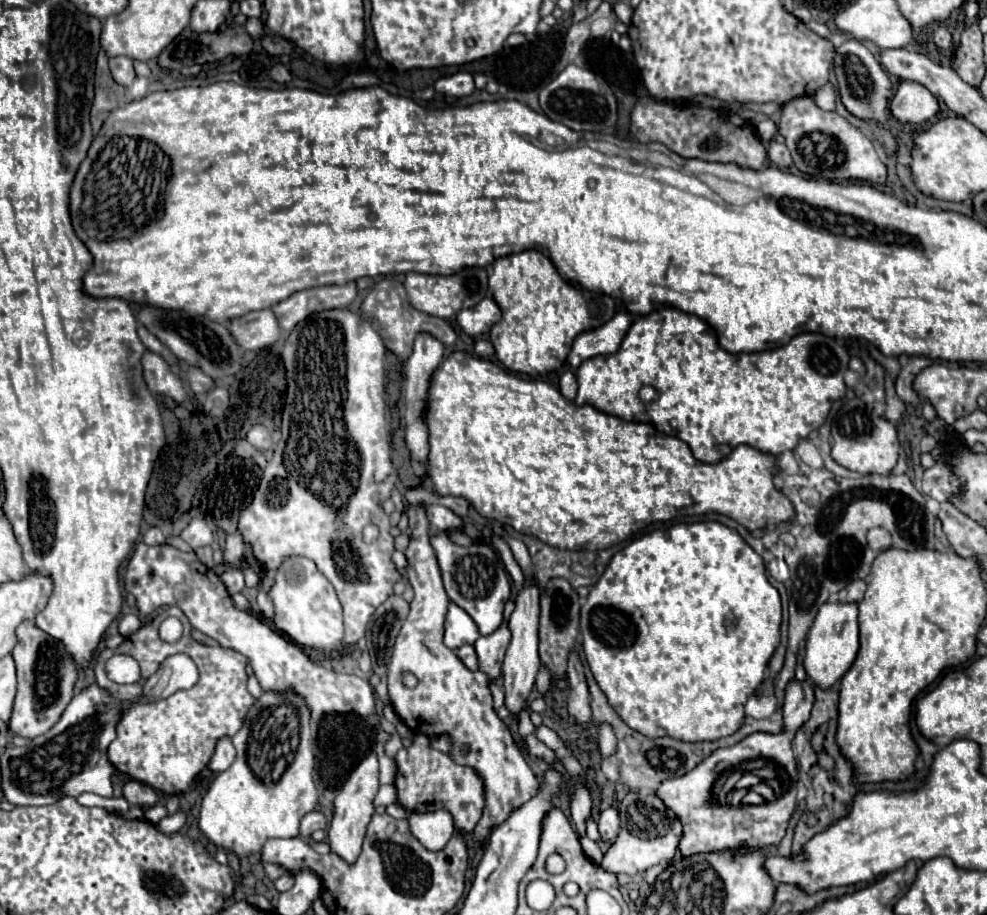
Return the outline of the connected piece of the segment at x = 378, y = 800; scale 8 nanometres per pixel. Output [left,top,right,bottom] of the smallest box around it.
[373,786,397,808]

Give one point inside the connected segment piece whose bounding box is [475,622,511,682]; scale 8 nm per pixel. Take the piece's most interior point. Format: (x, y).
(491, 649)

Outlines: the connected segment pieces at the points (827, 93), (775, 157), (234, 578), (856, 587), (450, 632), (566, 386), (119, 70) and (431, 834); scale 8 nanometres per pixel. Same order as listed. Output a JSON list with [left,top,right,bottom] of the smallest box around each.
[[811,84,835,110],[767,142,791,168],[221,568,245,594],[837,580,865,602],[445,602,481,650],[561,372,577,400],[109,56,135,88],[409,810,455,852]]

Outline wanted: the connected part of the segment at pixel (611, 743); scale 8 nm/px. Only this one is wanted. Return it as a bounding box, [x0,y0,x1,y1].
[597,722,617,756]

